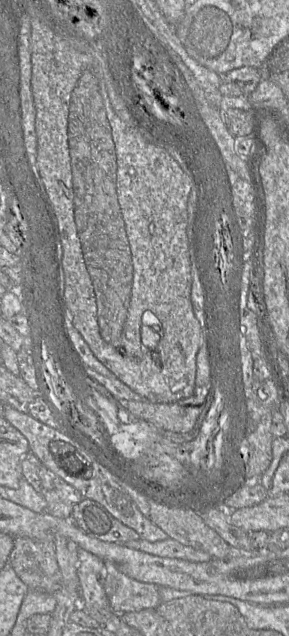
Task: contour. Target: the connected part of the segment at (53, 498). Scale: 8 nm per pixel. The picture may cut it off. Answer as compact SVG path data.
M55 478L55 487L44 491L47 502L46 513L62 519L71 519L73 508L84 498L81 493L64 480Z

